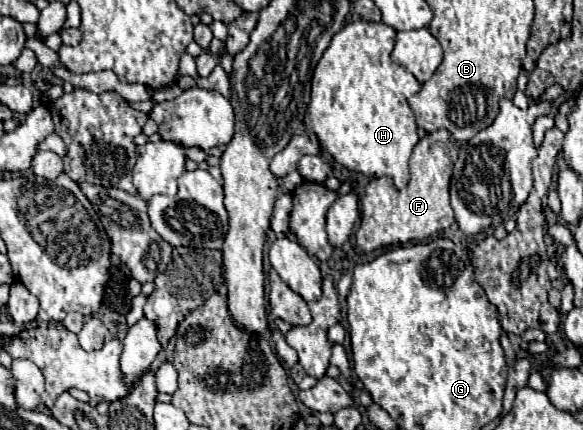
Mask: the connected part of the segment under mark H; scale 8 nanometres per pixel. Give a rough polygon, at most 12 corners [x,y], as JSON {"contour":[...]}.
{"contour":[[359,20],[315,68],[305,123],[349,172],[409,182],[421,84]]}

